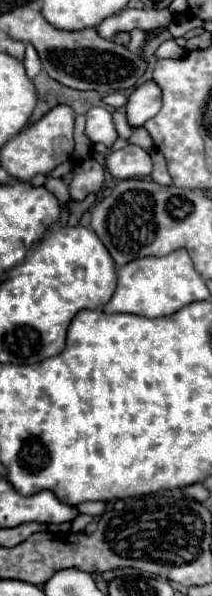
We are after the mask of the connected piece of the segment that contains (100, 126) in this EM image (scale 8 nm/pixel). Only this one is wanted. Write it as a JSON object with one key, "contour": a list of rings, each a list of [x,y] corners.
{"contour":[[[92,107],[86,113],[86,137],[92,143],[104,143],[108,149],[118,139],[112,113],[106,107]]]}

